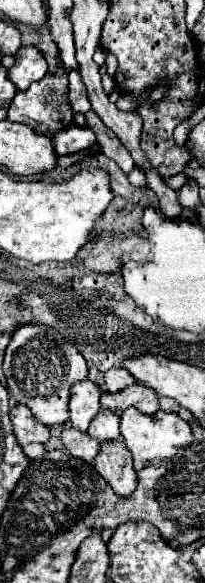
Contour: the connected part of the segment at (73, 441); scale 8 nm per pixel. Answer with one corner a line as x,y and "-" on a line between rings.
64,428
62,442
72,456
76,456
84,462
92,462
96,458
96,454
100,452
100,444
96,444
96,440
92,440
88,434
72,432
72,428

